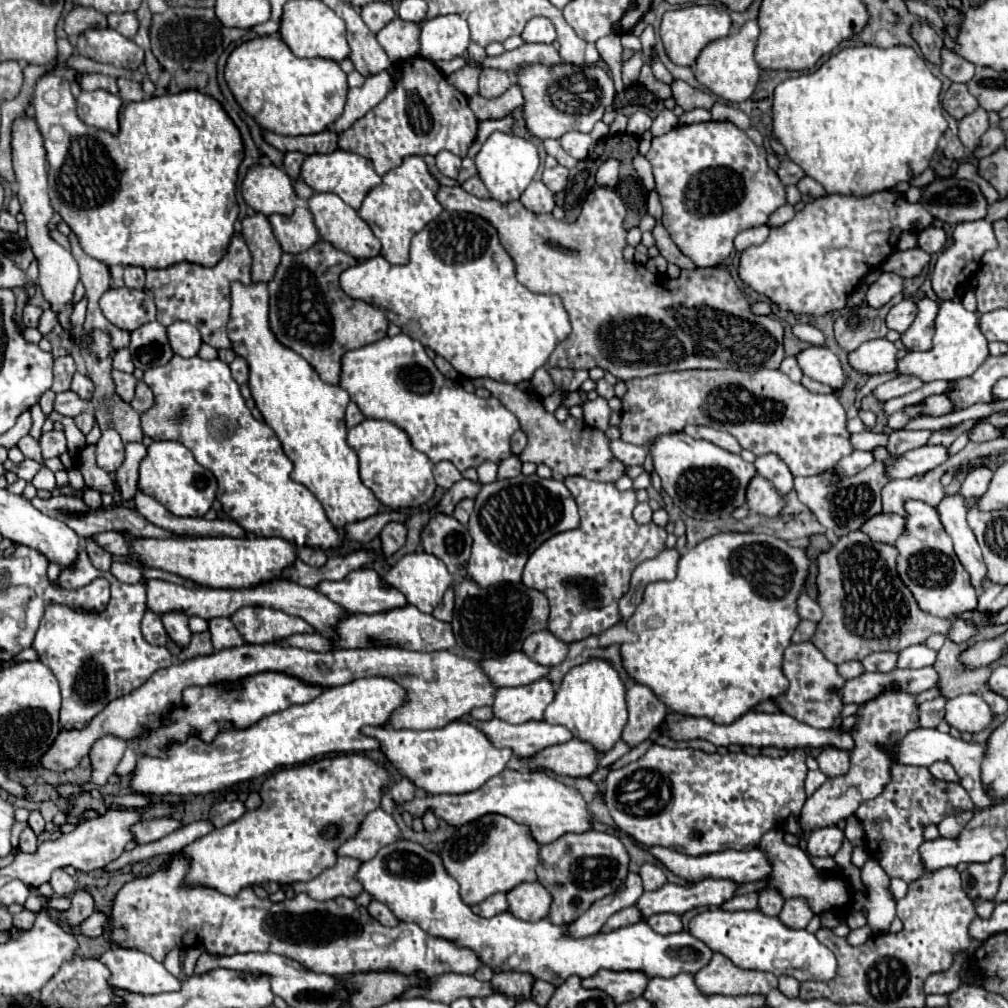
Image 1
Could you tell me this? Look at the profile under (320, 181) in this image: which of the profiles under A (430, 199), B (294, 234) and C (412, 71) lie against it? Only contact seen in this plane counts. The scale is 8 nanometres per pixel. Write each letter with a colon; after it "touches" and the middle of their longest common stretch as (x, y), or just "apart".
A: touches (369, 191)
B: apart
C: touches (364, 157)

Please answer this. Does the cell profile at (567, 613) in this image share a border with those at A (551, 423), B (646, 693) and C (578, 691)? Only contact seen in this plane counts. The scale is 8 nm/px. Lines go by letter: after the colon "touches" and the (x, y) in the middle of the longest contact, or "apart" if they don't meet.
A: touches (589, 478)
B: apart
C: apart

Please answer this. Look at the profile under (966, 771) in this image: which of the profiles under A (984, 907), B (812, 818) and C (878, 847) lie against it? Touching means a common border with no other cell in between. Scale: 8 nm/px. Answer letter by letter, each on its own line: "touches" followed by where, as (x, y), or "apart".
A: apart
B: touches (901, 742)
C: touches (967, 794)

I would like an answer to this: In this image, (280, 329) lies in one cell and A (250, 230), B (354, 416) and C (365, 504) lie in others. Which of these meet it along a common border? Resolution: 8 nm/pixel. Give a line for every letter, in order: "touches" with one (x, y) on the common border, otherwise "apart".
A: touches (276, 269)
B: apart
C: touches (291, 348)

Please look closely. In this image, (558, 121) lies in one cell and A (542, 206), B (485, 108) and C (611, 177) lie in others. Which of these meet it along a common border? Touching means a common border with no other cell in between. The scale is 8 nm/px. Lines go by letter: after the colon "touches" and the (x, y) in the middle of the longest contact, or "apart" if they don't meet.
A: apart
B: touches (521, 93)
C: apart

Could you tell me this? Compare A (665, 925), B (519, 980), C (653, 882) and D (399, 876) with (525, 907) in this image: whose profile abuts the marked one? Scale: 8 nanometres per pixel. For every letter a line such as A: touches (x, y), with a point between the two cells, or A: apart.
A: apart
B: apart
C: apart
D: touches (525, 919)

